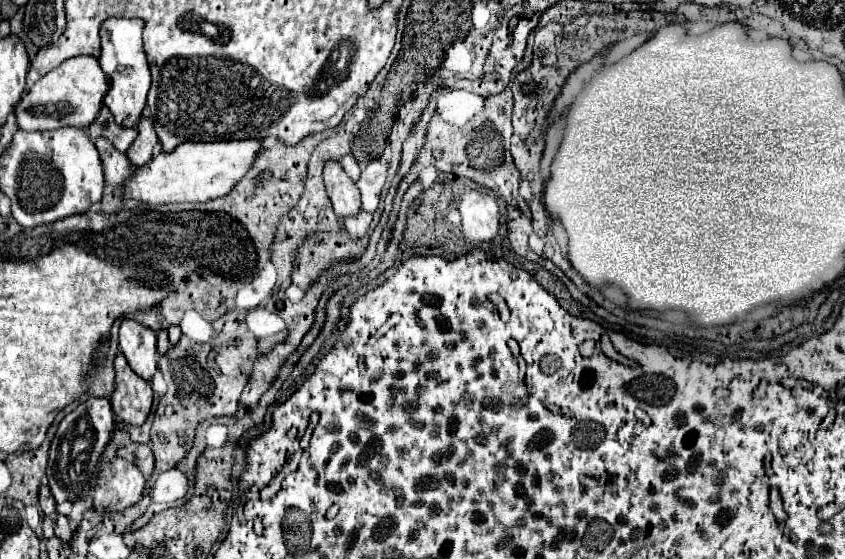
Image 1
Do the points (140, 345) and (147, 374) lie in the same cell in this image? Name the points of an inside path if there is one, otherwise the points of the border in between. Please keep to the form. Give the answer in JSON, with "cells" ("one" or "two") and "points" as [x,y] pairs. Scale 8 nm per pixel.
{"cells":"one","points":[[143,360]]}

